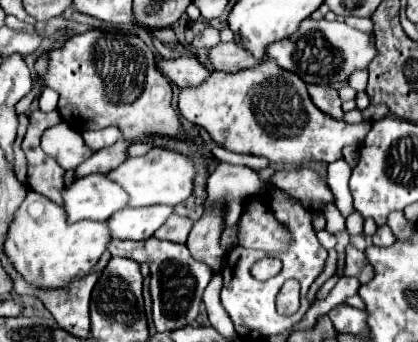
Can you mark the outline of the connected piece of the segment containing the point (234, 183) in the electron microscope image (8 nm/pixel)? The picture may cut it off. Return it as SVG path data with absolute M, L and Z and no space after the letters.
M219 162L215 172L207 180L209 200L205 208L209 208L217 198L227 201L225 209L225 228L233 226L243 212L243 202L251 194L267 196L267 184L259 180L258 173L247 166L229 166L227 162Z

